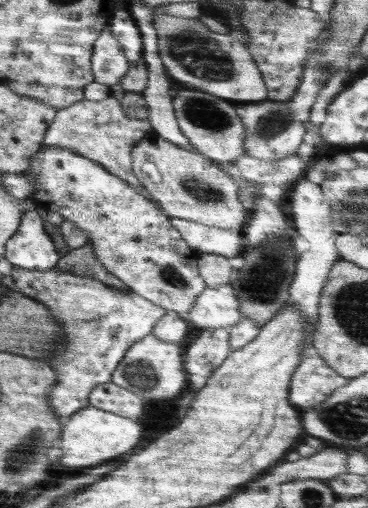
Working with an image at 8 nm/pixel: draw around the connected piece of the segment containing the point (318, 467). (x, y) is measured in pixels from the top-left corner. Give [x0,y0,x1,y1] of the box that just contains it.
[254,448,346,488]

